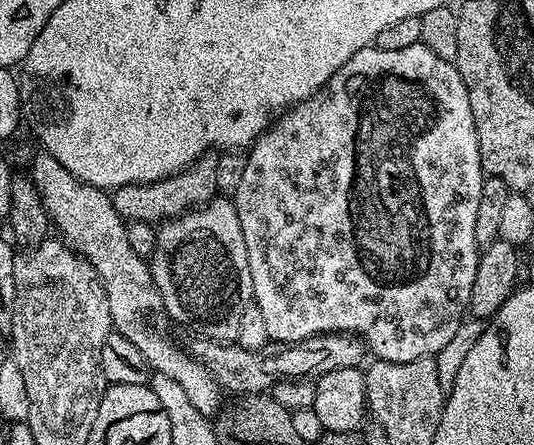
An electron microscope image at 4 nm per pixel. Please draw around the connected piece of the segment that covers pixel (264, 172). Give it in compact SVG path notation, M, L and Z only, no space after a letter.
M422 43L413 47L401 47L401 51L385 51L374 47L357 51L357 55L353 55L353 59L349 59L349 63L345 63L340 67L312 97L299 102L298 105L291 106L274 124L268 127L250 146L246 158L245 171L241 175L241 183L237 186L233 204L237 211L237 219L241 219L241 235L245 235L245 251L249 259L253 303L261 311L262 317L265 318L265 331L272 342L292 341L292 343L298 343L308 341L318 333L361 335L364 346L370 352L372 349L378 360L388 361L389 363L413 363L413 359L434 358L435 354L441 351L441 347L445 347L445 343L449 343L449 339L453 339L453 335L457 335L457 327L463 325L469 313L469 295L473 295L473 279L477 275L477 263L481 252L477 239L473 239L473 231L477 228L477 206L481 204L481 187L483 186L485 174L481 163L477 127L473 123L473 111L469 107L469 95L465 91L465 83L461 79L458 69L455 68L452 62L433 55L433 51L429 51L429 47L425 47Z

